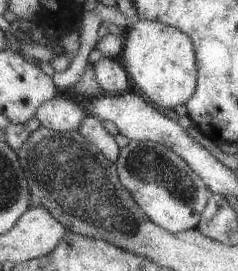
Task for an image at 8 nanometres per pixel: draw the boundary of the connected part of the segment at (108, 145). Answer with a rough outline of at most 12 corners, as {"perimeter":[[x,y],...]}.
{"perimeter":[[87,115],[79,131],[107,160],[118,162],[122,148],[101,118]]}

